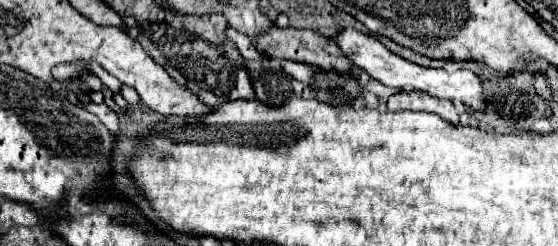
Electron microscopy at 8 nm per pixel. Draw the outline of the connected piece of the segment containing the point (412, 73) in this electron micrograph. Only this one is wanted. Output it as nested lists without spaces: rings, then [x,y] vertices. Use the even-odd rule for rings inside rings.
[[[344,29],[342,33],[338,33],[336,37],[338,47],[348,55],[348,59],[358,65],[360,69],[364,69],[372,79],[388,85],[388,87],[398,87],[398,89],[412,89],[412,91],[424,91],[432,97],[438,99],[448,99],[448,101],[460,101],[466,107],[474,109],[474,111],[484,111],[486,109],[486,97],[482,91],[482,79],[478,75],[474,75],[472,71],[454,71],[448,73],[444,69],[426,69],[420,65],[414,65],[402,57],[398,57],[396,53],[388,51],[376,37],[372,35],[364,35],[356,29]]]

